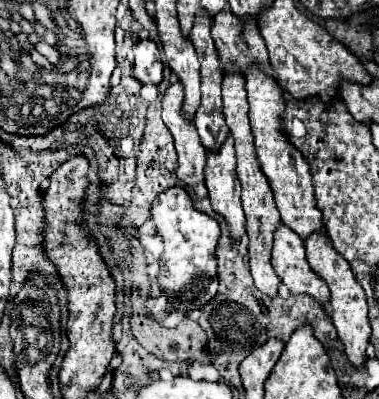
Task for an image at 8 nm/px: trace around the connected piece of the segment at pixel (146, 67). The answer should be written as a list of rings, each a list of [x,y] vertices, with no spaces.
[[[140,40],[134,46],[134,74],[142,84],[162,82],[162,62],[158,46],[152,40]]]

